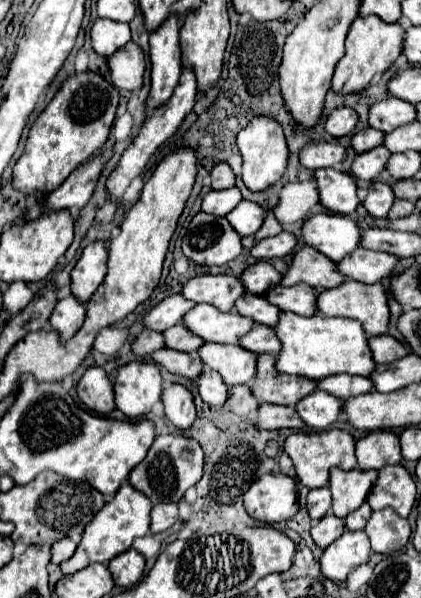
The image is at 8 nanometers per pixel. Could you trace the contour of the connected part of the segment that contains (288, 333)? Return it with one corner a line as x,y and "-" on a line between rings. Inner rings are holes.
281,312
281,318
275,330
283,344
281,352
277,354
277,368
283,374
323,380
333,374
371,376
375,370
375,360
369,348
369,338
365,330
361,328
361,324
355,320
329,318
321,314
305,318
295,312

